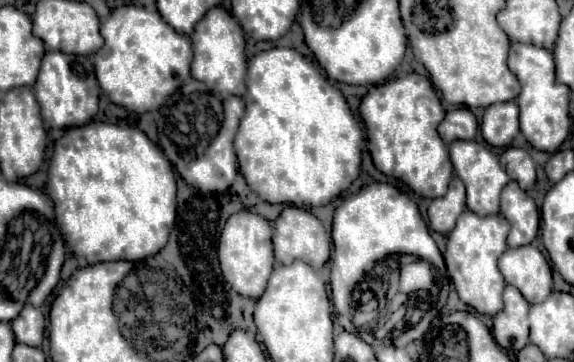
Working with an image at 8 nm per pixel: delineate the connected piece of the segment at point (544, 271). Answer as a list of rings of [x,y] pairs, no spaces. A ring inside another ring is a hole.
[[[536,246],[508,248],[500,256],[498,266],[506,284],[516,286],[530,304],[548,298],[552,290],[552,270]]]

